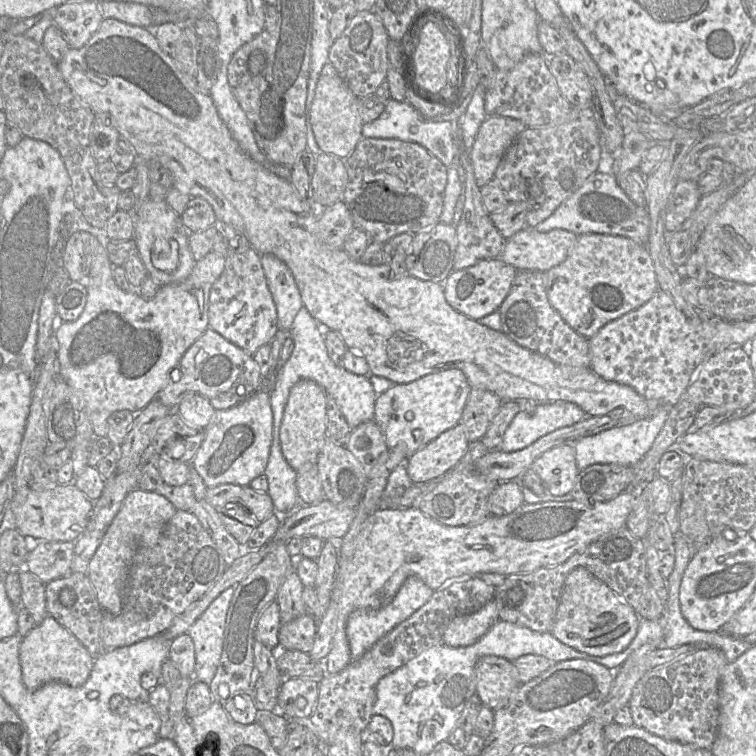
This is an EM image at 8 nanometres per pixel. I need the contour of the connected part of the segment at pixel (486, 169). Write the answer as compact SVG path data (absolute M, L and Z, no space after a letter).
M488 116L484 120L470 150L470 159L479 188L493 179L506 150L526 128L522 121L510 117Z

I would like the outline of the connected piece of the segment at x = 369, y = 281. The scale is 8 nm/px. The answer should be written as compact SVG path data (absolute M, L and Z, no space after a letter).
M104 18L98 31L82 48L74 49L70 47L63 59L57 64L64 80L83 104L87 105L95 114L108 113L113 118L120 138L127 140L137 155L138 160L145 162L151 160L160 161L171 172L174 185L178 189L191 197L201 197L211 205L217 222L223 225L230 225L242 232L248 238L251 247L258 254L273 254L283 261L294 276L304 307L318 323L324 324L330 330L336 332L343 339L348 349L358 350L359 355L363 354L369 365L370 375L384 377L394 384L407 384L428 374L456 368L464 373L471 388L489 390L495 393L503 402L517 399L528 399L537 402L567 401L578 405L587 416L607 415L615 408L623 407L630 411L637 419L643 419L650 416L661 405L657 401L645 399L628 385L602 379L590 368L575 368L557 364L547 357L519 346L502 331L494 331L481 325L479 321L461 314L447 303L441 283L423 281L408 274L403 277L394 277L390 267L385 263L376 266L366 265L359 260L351 258L343 248L334 249L321 243L317 238L317 217L313 214L313 204L311 206L304 202L289 180L270 172L240 148L228 127L221 120L210 94L201 93L196 89L196 85L191 77L185 74L177 66L174 59L160 47L154 35L154 29L130 25L114 18Z

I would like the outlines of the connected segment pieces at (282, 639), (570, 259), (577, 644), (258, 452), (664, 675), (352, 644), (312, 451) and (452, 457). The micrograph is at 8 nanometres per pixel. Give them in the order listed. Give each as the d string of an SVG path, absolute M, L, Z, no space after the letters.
M306 613L290 622L282 623L278 632L280 649L309 653L314 644L317 627L317 620Z
M578 235L566 259L545 274L550 305L574 331L587 339L606 323L647 302L659 289L646 245L622 235Z
M583 567L572 570L565 579L551 633L563 644L592 656L608 656L624 651L637 634L640 617L603 581Z
M259 389L234 407L215 410L204 433L205 439L192 465L202 477L207 488L222 484L249 487L252 480L264 474L273 441L270 391Z
M699 647L695 652L689 653L682 658L679 658L666 665L651 669L647 672L641 680L636 684L633 689L631 699L629 701L629 708L632 714L634 725L641 727L657 736L660 736L666 740L677 741L685 744L692 745L697 748L703 748L710 750L718 733L719 725L719 688L722 673L727 666L728 662L725 658L724 652L716 647Z
M410 576L387 606L378 610L357 609L353 611L348 617L346 625L351 660L360 659L378 640L421 608L432 597L433 592L434 590L420 578Z
M310 379L299 380L290 390L280 426L282 454L296 473L317 466L326 439L327 414L325 390Z
M461 424L443 432L408 457L405 467L410 480L419 484L442 478L463 458L468 446Z

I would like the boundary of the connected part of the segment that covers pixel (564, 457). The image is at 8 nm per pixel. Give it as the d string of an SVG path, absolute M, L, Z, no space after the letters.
M567 443L544 452L530 469L542 479L550 494L568 494L575 486L579 473L574 445Z

